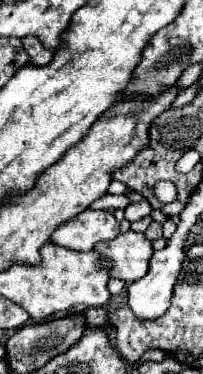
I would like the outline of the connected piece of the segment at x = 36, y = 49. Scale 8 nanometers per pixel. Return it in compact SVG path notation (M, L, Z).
M33 36L23 38L23 48L27 50L27 54L31 56L31 62L33 62L35 66L45 66L45 64L49 64L51 58L53 58L53 50L45 48L45 46L43 46L37 38L33 38Z

